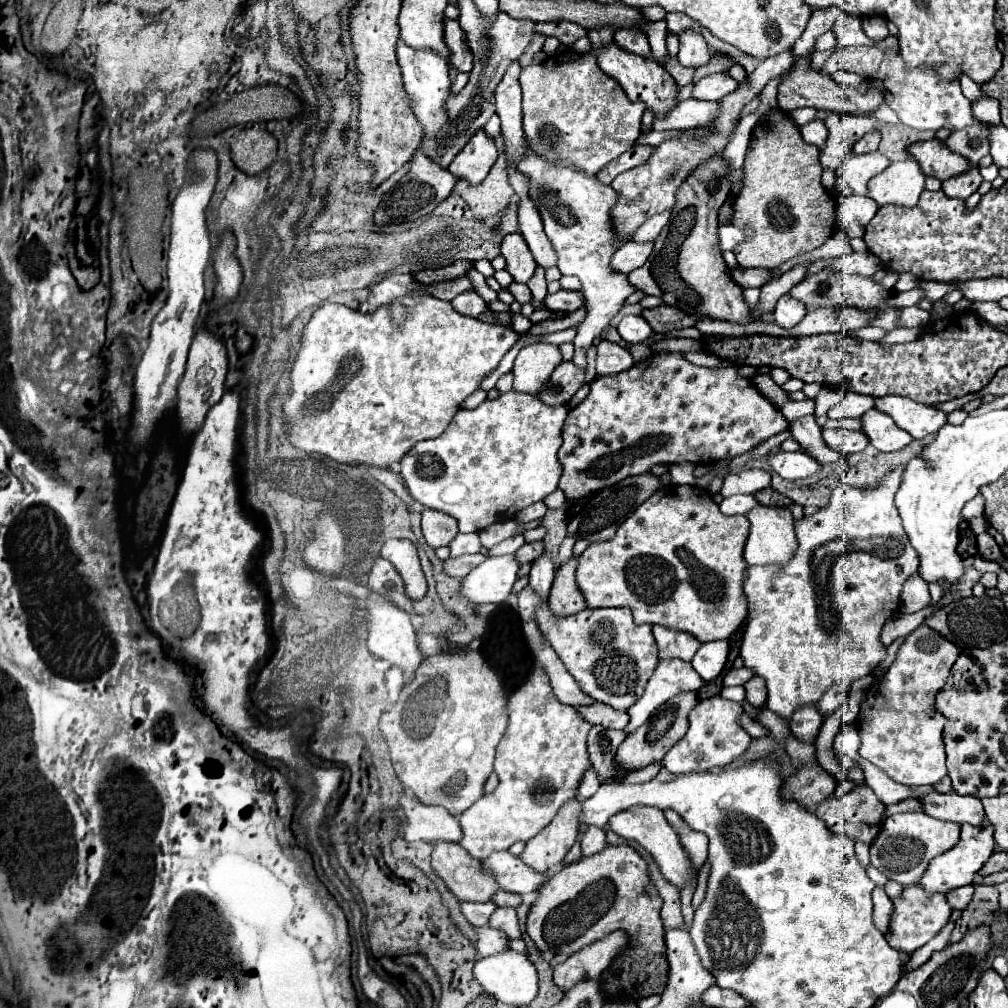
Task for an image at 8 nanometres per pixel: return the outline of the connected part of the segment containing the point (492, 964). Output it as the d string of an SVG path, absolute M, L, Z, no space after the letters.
M506 949L500 953L488 955L484 959L478 959L472 967L472 973L474 973L476 981L482 985L482 989L486 989L490 995L494 995L496 999L500 999L508 1005L524 1007L538 993L538 973L536 973L534 965L528 961L528 957L524 953L518 953L514 949Z

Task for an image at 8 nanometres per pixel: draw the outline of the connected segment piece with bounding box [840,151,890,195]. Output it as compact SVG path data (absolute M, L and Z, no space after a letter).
M878 151L864 153L864 155L850 153L850 157L846 159L840 173L846 179L846 183L854 195L866 195L868 193L868 187L866 187L868 181L874 175L878 175L880 171L884 171L888 165L890 165L890 161L884 155L880 155Z

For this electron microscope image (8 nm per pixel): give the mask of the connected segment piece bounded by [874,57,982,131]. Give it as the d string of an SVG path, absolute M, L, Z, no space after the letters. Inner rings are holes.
M884 57L882 65L880 65L880 71L874 77L874 81L882 89L886 105L890 109L894 109L896 115L902 119L902 123L908 125L908 127L930 129L930 131L938 131L938 129L958 131L962 127L982 125L974 117L970 101L962 95L960 83L938 79L938 75L934 75L932 69L926 71L924 67L918 67L912 73L906 73L904 63L902 63L900 57L896 57L896 59Z

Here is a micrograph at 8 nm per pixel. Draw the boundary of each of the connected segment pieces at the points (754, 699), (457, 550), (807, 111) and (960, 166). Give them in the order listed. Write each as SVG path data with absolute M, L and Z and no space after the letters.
M752 677L746 683L746 701L754 707L762 707L766 703L766 683L760 677Z
M458 533L448 547L450 547L450 557L458 557L466 553L478 553L482 545L478 539L478 533L466 533L466 535Z
M800 107L800 109L790 111L790 117L792 117L792 121L794 121L798 127L802 127L804 123L816 119L816 113L818 113L818 111L812 109L812 107Z
M936 139L916 141L916 143L908 145L906 151L918 161L918 165L922 167L922 173L926 177L936 177L940 181L946 181L972 167L964 157L950 153L948 147Z

